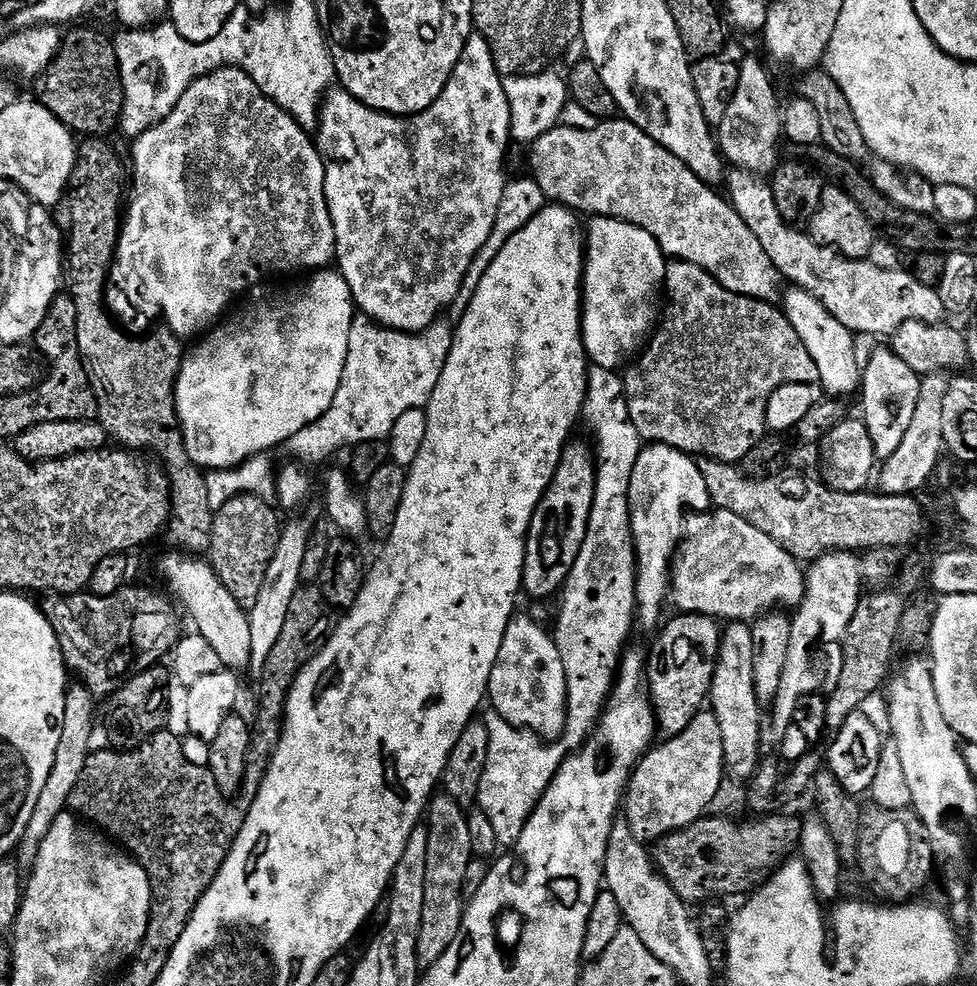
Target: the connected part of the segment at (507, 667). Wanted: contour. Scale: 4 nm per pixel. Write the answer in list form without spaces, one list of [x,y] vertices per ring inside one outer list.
[[[513,615],[512,621],[506,626],[496,665],[490,674],[487,699],[490,704],[492,700],[491,711],[506,718],[506,722],[510,722],[515,728],[523,728],[524,731],[532,732],[541,738],[559,738],[564,735],[564,723],[568,717],[568,687],[564,663],[553,633],[549,629],[547,632],[538,621],[520,615]]]

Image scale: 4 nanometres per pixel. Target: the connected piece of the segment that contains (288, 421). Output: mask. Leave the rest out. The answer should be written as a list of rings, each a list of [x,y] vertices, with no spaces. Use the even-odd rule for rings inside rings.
[[[316,270],[308,278],[305,284],[280,288],[240,309],[237,307],[180,363],[176,379],[176,413],[186,454],[190,454],[198,467],[205,470],[239,468],[252,456],[271,453],[271,448],[279,444],[280,447],[287,445],[298,430],[306,430],[306,426],[318,422],[318,418],[330,410],[348,357],[354,315],[352,291],[346,278],[336,270]]]

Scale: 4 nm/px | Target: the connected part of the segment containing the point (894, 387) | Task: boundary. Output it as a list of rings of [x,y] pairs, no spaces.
[[[884,346],[874,351],[870,360],[865,361],[860,385],[861,415],[879,461],[886,461],[900,447],[900,442],[911,425],[920,382],[921,375],[912,370],[889,347]]]

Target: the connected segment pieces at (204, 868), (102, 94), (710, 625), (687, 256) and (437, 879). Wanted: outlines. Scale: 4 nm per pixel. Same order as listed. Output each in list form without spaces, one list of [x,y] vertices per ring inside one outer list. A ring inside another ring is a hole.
[[[168,731],[156,732],[136,748],[93,751],[70,794],[68,808],[127,849],[132,859],[144,867],[150,878],[152,903],[156,908],[160,908],[160,900],[188,900],[188,896],[192,896],[188,908],[193,911],[214,882],[226,862],[228,851],[238,838],[236,828],[224,820],[224,808],[236,808],[236,804],[218,790],[218,782],[214,782],[214,774],[208,767],[194,766],[194,762],[186,758],[183,739]]]
[[[84,26],[73,27],[73,32],[61,39],[58,54],[35,81],[34,96],[54,118],[68,127],[69,132],[81,132],[84,138],[104,138],[109,135],[107,132],[117,131],[124,109],[124,87],[120,81],[116,46],[111,39],[95,36],[80,27]]]
[[[676,614],[646,652],[646,695],[661,737],[677,736],[705,707],[712,690],[722,628],[711,616]]]
[[[609,118],[593,125],[593,128],[557,126],[530,144],[530,176],[536,180],[549,201],[563,204],[565,208],[571,208],[580,214],[588,212],[592,216],[609,216],[630,222],[653,236],[665,257],[685,260],[706,270],[726,290],[755,300],[772,302],[777,299],[776,268],[746,222],[723,195],[720,197],[716,193],[717,189],[713,185],[703,184],[681,160],[670,154],[670,150],[654,142],[648,132],[643,132],[632,121]]]
[[[447,794],[433,795],[426,809],[426,827],[426,902],[422,902],[422,926],[416,947],[416,961],[424,970],[438,962],[450,942],[454,942],[454,934],[458,934],[466,907],[462,878],[474,858],[466,812],[454,798]]]

